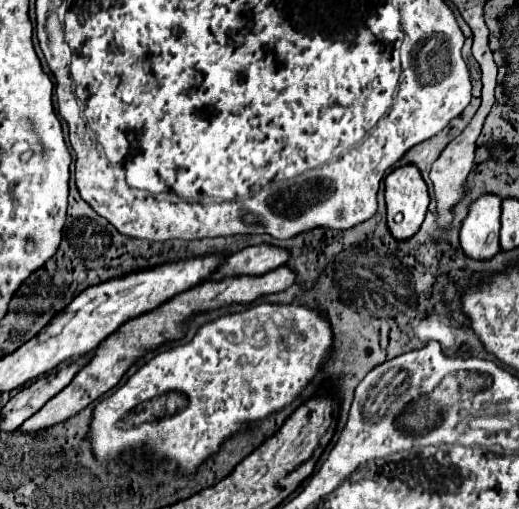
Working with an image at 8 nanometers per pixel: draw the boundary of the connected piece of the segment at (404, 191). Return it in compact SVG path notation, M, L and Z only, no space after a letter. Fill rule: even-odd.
M405 165L395 169L385 179L385 199L387 199L387 227L397 241L411 239L427 213L429 193L415 165ZM401 213L403 221L395 223L393 217Z

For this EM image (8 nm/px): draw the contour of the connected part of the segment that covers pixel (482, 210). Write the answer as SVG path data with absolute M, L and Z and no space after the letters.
M481 195L471 205L461 225L461 247L465 257L487 261L499 251L499 217L501 199L495 195Z

